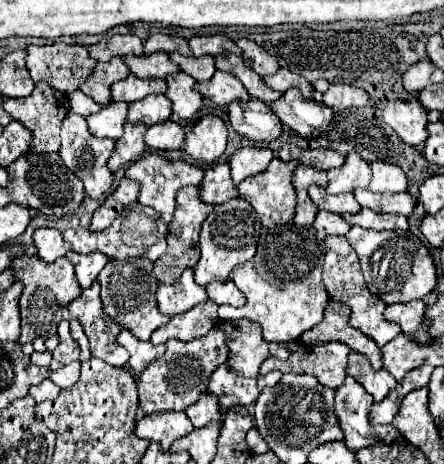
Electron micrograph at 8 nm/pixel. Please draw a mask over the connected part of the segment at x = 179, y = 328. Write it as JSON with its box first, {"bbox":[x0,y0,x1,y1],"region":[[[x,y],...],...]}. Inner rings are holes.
{"bbox":[150,300,218,344],"region":[[[212,300],[200,302],[200,306],[194,306],[192,310],[184,312],[184,314],[172,316],[168,324],[164,324],[152,332],[150,340],[152,340],[152,344],[164,344],[170,338],[178,338],[182,342],[202,338],[218,322],[216,310],[218,310],[216,302],[212,302]]]}

